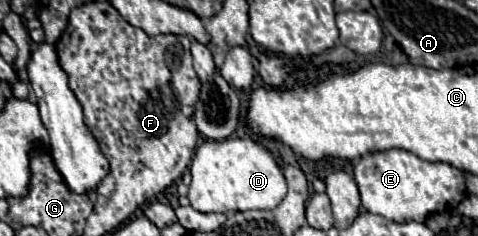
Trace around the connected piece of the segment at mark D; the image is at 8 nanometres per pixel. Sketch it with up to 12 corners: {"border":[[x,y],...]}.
{"border":[[251,138],[203,142],[197,212],[273,210],[287,182]]}

